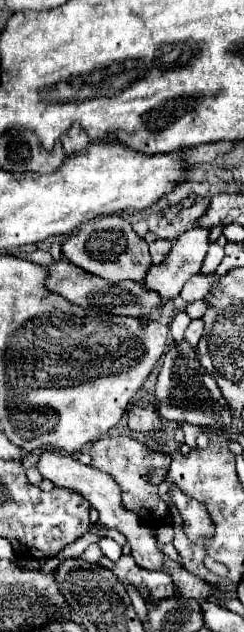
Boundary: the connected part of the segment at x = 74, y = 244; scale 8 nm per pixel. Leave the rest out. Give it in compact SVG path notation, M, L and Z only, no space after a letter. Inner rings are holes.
M109 215L109 217L99 217L83 227L79 227L71 237L67 237L61 245L63 257L77 265L83 267L85 271L103 277L105 281L117 283L117 281L143 281L145 273L149 271L151 257L147 243L133 231L131 223L121 219L119 215Z

